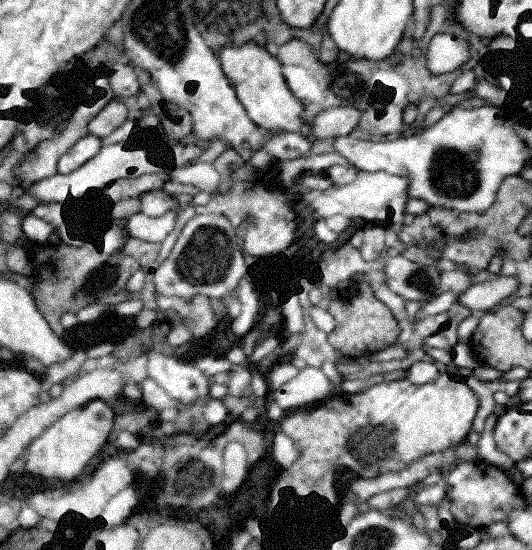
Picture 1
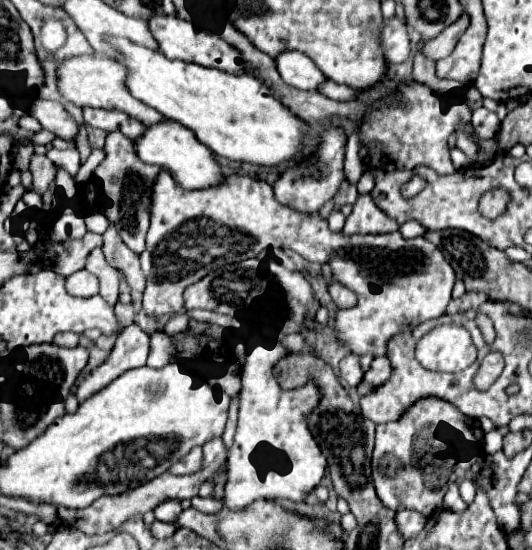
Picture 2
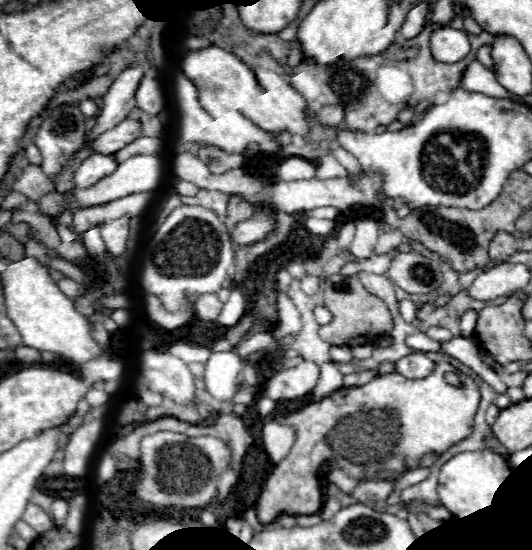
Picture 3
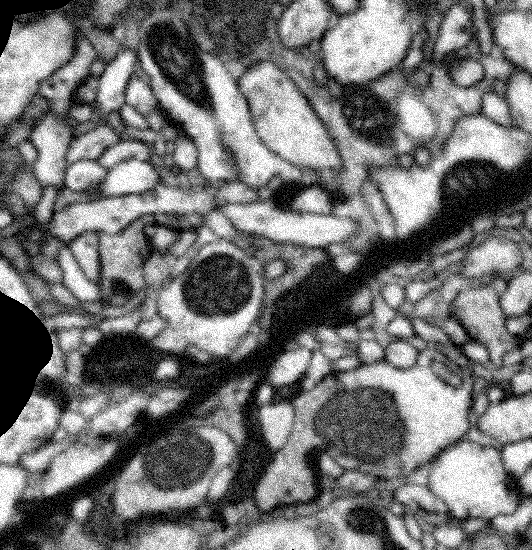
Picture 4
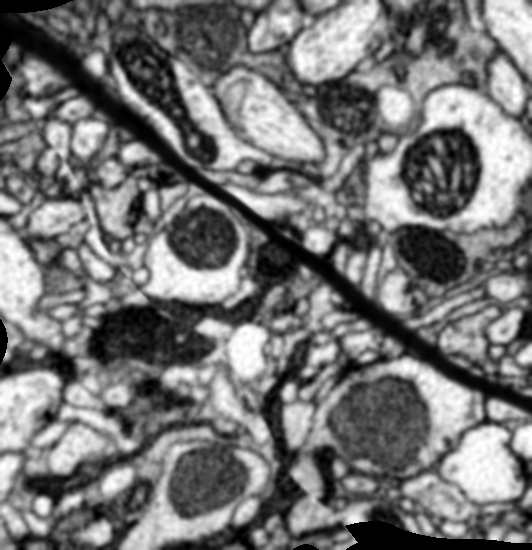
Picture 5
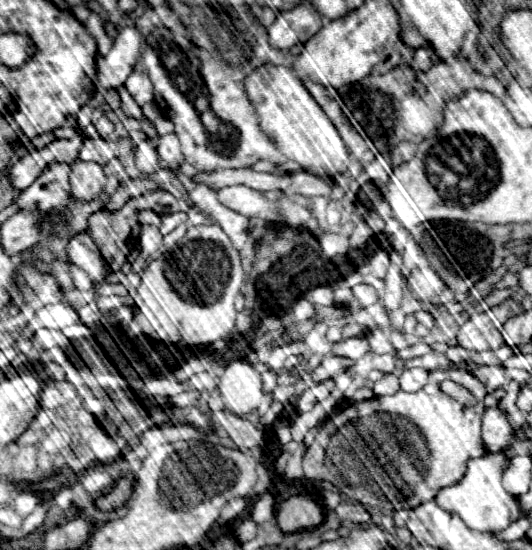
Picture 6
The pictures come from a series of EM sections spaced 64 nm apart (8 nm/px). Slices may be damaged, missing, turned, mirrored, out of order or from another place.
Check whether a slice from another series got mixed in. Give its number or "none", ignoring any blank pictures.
2

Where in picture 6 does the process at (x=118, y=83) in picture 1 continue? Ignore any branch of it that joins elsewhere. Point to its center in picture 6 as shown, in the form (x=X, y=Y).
(x=139, y=86)

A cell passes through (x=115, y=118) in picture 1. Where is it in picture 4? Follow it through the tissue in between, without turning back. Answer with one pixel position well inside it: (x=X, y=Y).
(x=92, y=144)

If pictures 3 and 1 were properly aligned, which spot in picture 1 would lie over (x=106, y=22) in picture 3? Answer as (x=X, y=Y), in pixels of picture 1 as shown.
(x=87, y=10)

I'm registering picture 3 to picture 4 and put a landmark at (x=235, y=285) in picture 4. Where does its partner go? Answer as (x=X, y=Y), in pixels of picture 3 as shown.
(x=205, y=251)

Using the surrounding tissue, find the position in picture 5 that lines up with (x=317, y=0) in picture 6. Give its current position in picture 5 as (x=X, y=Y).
(x=298, y=3)

